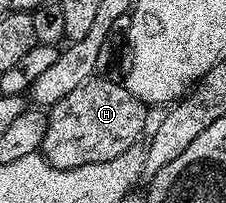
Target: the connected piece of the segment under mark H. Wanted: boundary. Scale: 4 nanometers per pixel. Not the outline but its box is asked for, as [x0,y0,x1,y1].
[41,75,148,169]

